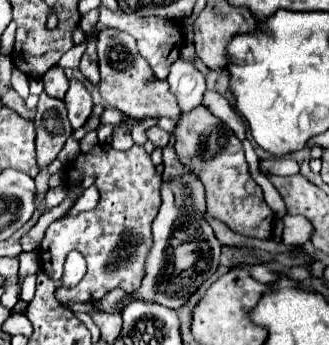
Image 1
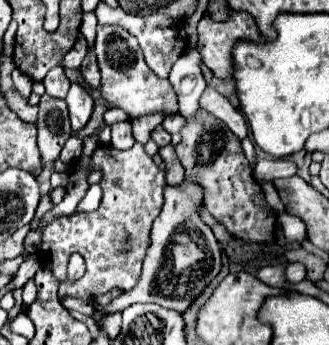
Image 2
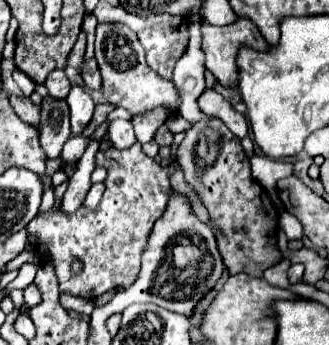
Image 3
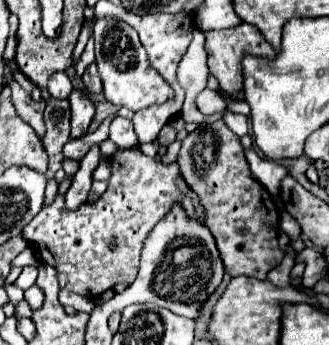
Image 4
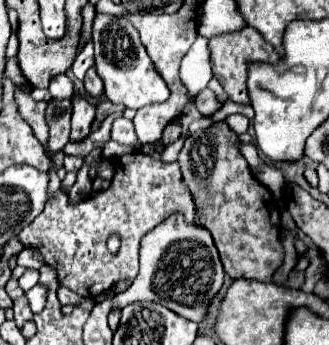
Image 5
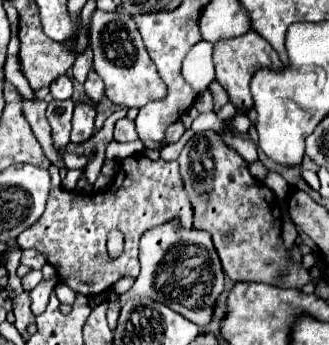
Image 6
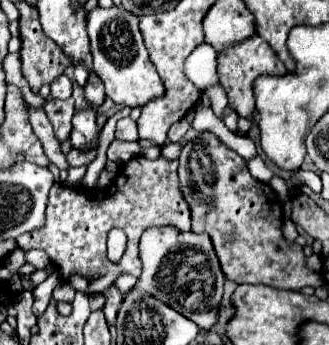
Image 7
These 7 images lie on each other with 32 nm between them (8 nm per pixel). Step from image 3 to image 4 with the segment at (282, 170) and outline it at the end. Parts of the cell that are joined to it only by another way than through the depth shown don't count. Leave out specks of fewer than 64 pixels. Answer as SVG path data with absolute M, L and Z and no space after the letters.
M254 148L246 150L246 160L252 168L252 176L262 184L266 186L266 190L272 194L272 196L278 196L278 190L280 190L280 180L284 176L288 176L288 168L274 162L274 160L268 160L268 158L260 158Z

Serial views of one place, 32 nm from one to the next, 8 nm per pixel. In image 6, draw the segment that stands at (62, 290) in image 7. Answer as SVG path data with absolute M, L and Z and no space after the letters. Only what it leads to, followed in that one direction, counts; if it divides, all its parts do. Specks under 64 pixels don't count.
M58 282L58 286L56 286L56 298L62 302L62 304L74 304L76 302L76 292L74 290L70 290L64 282Z

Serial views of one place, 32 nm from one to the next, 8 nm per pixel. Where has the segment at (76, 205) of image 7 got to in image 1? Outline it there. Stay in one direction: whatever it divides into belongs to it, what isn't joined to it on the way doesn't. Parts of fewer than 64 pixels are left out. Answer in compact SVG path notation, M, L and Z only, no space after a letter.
M96 144L90 152L82 152L68 168L66 182L76 184L78 180L94 176L94 186L100 192L98 206L90 212L80 212L72 218L54 220L44 234L40 244L42 270L52 278L60 280L64 258L70 250L80 250L88 262L88 272L74 288L56 288L56 298L62 304L68 302L96 302L110 290L122 288L132 294L140 288L144 278L144 264L148 250L152 248L152 222L160 208L160 182L150 154L142 146L132 146L126 152L114 150L110 144Z

